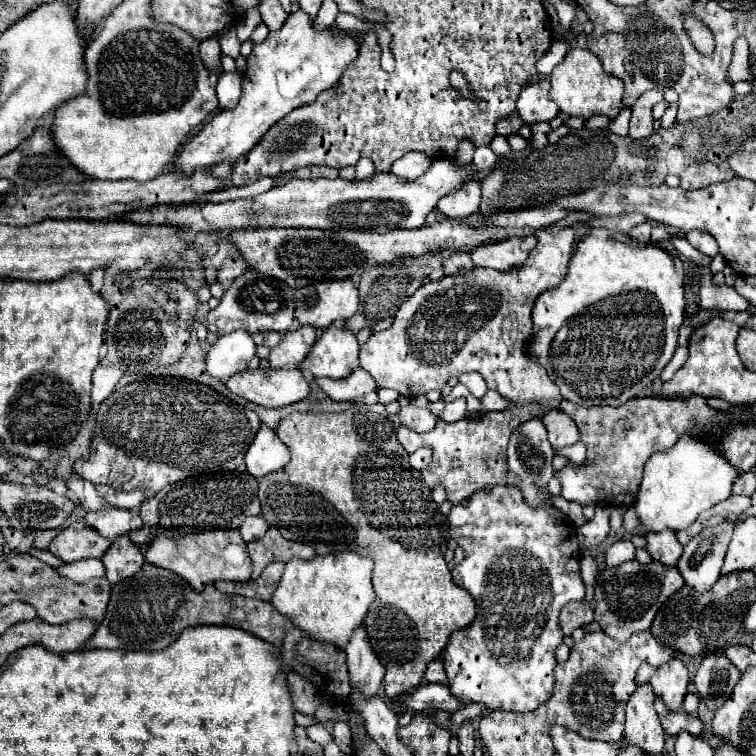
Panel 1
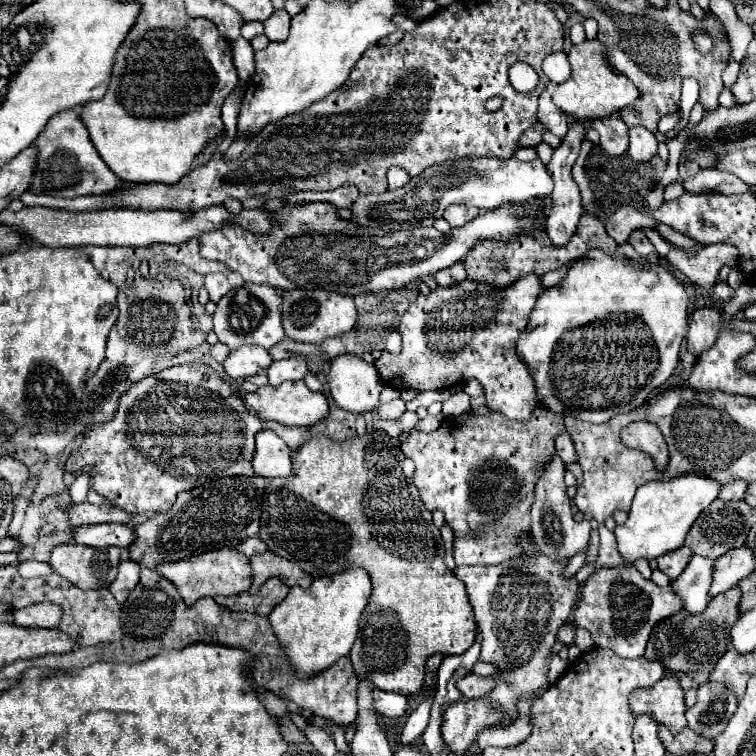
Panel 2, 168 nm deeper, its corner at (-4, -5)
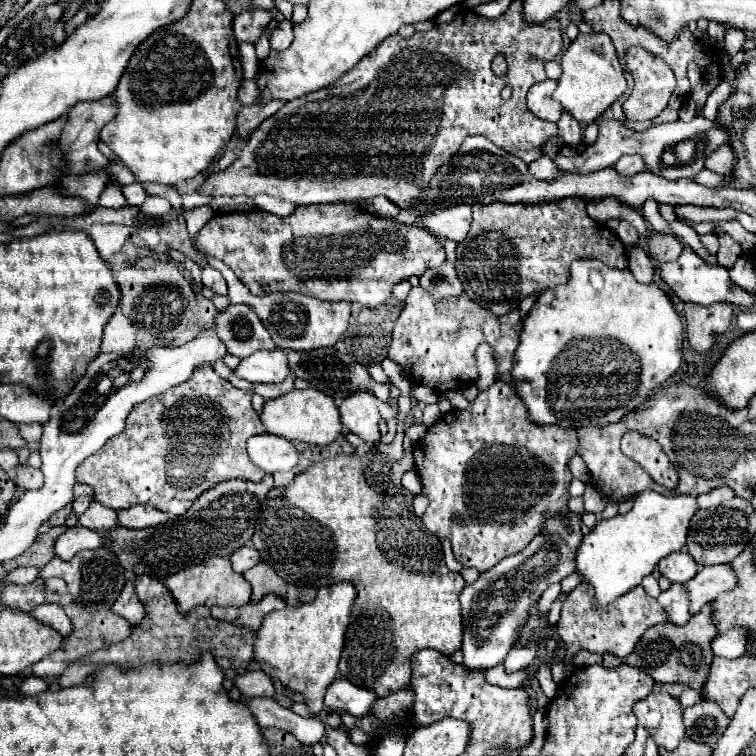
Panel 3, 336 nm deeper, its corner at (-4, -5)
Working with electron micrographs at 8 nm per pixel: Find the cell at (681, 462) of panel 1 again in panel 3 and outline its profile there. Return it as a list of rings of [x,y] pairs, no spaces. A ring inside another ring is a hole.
[[[646,489],[644,493],[638,493],[634,507],[626,515],[598,521],[594,531],[584,535],[576,555],[576,571],[594,587],[596,605],[604,607],[612,603],[618,595],[640,585],[660,559],[680,551],[686,545],[688,525],[696,509],[696,495],[664,497]]]

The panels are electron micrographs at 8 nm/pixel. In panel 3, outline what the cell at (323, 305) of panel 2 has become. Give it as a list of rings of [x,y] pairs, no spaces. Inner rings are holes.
[[[208,259],[208,263],[218,269],[226,283],[228,283],[228,299],[242,299],[254,307],[258,317],[264,321],[266,329],[270,331],[272,339],[280,349],[294,349],[294,351],[312,351],[320,347],[332,347],[348,329],[350,321],[350,303],[348,301],[322,301],[302,293],[270,293],[270,295],[252,295],[248,287],[244,287],[238,277],[218,259]]]

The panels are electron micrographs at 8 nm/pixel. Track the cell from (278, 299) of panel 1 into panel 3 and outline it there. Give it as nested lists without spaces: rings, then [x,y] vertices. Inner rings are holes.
[[[230,303],[224,311],[216,313],[214,329],[224,341],[228,353],[240,359],[252,355],[258,349],[276,349],[268,329],[264,329],[260,317],[256,317],[256,311],[246,303]]]

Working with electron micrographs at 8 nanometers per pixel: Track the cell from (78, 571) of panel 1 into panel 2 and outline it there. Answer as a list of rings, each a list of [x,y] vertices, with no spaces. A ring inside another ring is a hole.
[[[24,561],[18,563],[18,571],[22,577],[46,577],[52,573],[52,567],[48,563],[38,563],[38,561]]]

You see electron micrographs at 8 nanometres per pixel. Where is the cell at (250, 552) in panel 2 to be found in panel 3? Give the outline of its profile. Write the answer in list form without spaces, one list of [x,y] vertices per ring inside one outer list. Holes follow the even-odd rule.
[[[240,547],[232,553],[230,557],[232,561],[232,569],[238,573],[244,573],[246,569],[254,567],[256,563],[260,563],[260,553],[256,553],[254,547]]]

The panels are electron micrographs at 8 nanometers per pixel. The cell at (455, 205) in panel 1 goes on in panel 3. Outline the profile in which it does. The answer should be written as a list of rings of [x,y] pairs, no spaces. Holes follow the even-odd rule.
[[[462,203],[462,205],[452,205],[434,215],[424,217],[422,227],[428,229],[438,239],[452,239],[460,243],[470,231],[470,221],[472,221],[470,205]]]

